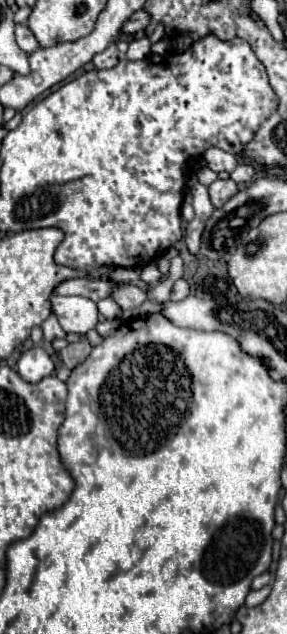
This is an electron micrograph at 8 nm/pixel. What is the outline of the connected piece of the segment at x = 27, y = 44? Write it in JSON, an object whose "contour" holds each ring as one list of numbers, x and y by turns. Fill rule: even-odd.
{"contour":[[16,25,16,41,18,41,18,47,26,53,32,53,36,49,40,49,34,33,30,33,28,27,22,27,22,25]]}

